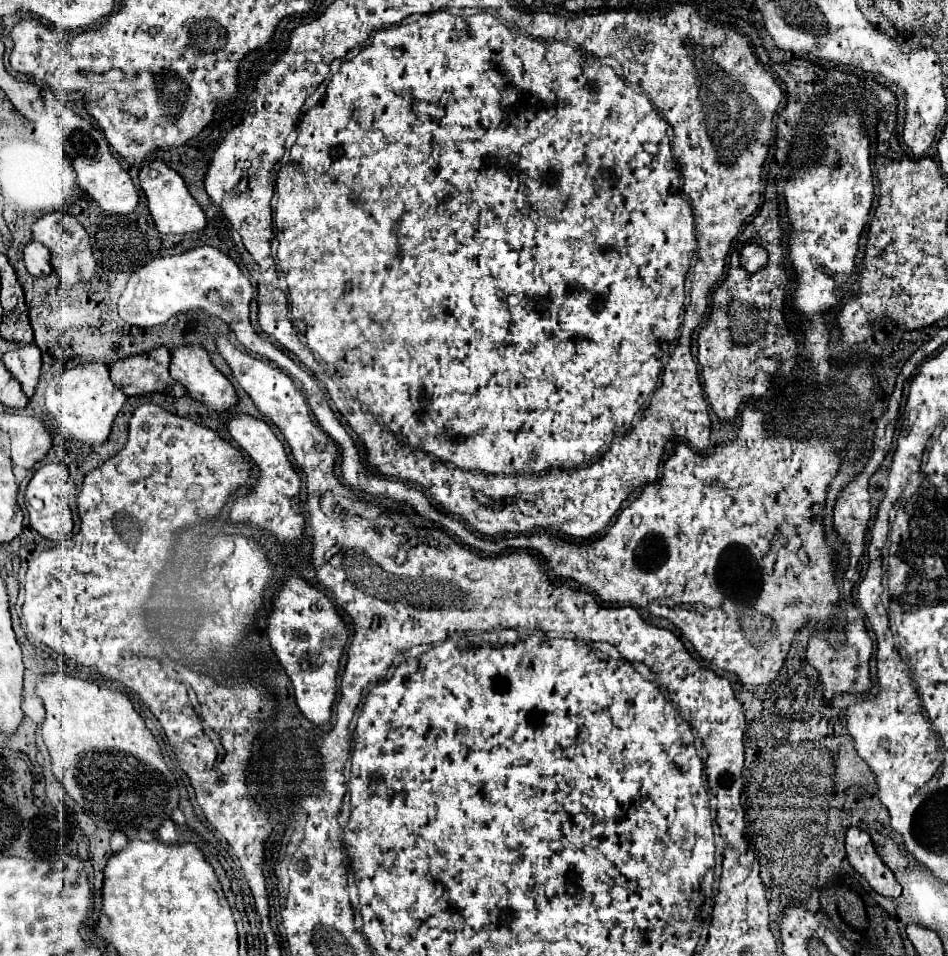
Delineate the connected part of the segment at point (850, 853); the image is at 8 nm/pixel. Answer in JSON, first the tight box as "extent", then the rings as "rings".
{"extent":[845,826,901,898],"rings":[[[849,826],[845,832],[845,848],[851,866],[871,884],[873,890],[889,898],[901,894],[899,882],[877,854],[871,836],[865,830],[859,830],[857,826]]]}

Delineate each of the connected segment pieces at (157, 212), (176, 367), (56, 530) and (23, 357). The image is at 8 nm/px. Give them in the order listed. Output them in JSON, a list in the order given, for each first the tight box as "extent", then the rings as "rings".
[{"extent":[139,160,205,234],"rings":[[[153,160],[149,166],[143,166],[139,172],[139,184],[147,194],[149,212],[159,232],[187,234],[187,232],[199,232],[205,228],[205,214],[199,208],[197,200],[185,188],[183,178],[175,170],[171,170],[163,160]]]},{"extent":[169,344,237,412],"rings":[[[189,344],[189,346],[177,346],[177,348],[171,348],[171,364],[169,364],[169,372],[173,376],[173,380],[181,382],[187,392],[203,402],[207,408],[211,410],[217,410],[217,412],[227,412],[229,408],[233,408],[237,404],[237,394],[235,394],[235,388],[233,384],[213,366],[207,350],[199,344]]]},{"extent":[25,464,73,541],"rings":[[[45,464],[31,478],[25,492],[25,506],[29,510],[31,526],[45,538],[52,541],[63,540],[73,530],[73,516],[69,508],[69,488],[67,488],[67,468],[63,464]]]},{"extent":[3,344,41,398],"rings":[[[19,344],[19,348],[3,354],[3,362],[31,398],[41,370],[41,350],[35,344]]]}]

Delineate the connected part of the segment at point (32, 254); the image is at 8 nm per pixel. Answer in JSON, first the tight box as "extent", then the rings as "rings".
{"extent":[23,242,53,278],"rings":[[[39,242],[27,244],[25,250],[23,250],[23,254],[25,254],[23,262],[25,262],[25,266],[27,266],[27,270],[29,270],[31,276],[41,278],[41,276],[49,276],[53,272],[51,252],[43,244],[39,244]]]}

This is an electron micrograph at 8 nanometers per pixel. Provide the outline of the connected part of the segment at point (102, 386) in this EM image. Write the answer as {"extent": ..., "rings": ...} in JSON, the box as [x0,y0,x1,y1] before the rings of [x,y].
{"extent":[45,362,127,444],"rings":[[[87,362],[71,370],[63,370],[49,382],[45,392],[45,406],[55,416],[57,424],[85,444],[101,444],[107,440],[111,424],[125,400],[127,396],[111,382],[107,364],[103,362]]]}

